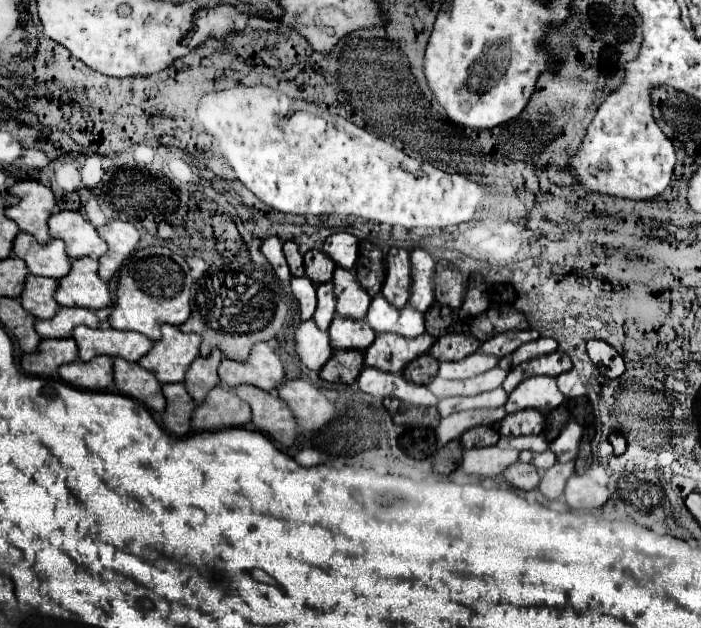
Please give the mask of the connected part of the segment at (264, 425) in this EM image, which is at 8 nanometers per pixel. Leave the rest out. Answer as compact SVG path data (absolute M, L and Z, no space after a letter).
M238 385L236 395L252 409L254 427L278 441L284 447L292 447L296 439L296 421L288 405L280 401L276 393L256 389L252 385Z

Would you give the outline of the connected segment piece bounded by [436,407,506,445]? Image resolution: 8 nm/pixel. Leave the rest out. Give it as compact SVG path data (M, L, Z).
M504 407L498 409L474 409L474 411L458 411L440 421L436 427L436 441L440 445L446 445L448 441L460 439L460 435L472 427L480 425L492 425L500 421L506 415Z

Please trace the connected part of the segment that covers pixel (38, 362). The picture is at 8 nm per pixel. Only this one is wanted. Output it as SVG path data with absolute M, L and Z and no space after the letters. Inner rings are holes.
M72 337L42 339L36 353L22 355L20 365L30 375L50 375L50 373L56 373L60 365L72 363L76 359L78 359L78 349Z

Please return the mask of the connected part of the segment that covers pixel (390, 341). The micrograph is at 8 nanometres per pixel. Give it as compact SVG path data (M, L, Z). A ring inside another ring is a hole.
M382 333L364 351L364 363L386 373L400 373L412 359L424 355L432 343L434 337L428 333L414 339L400 337L396 333Z

